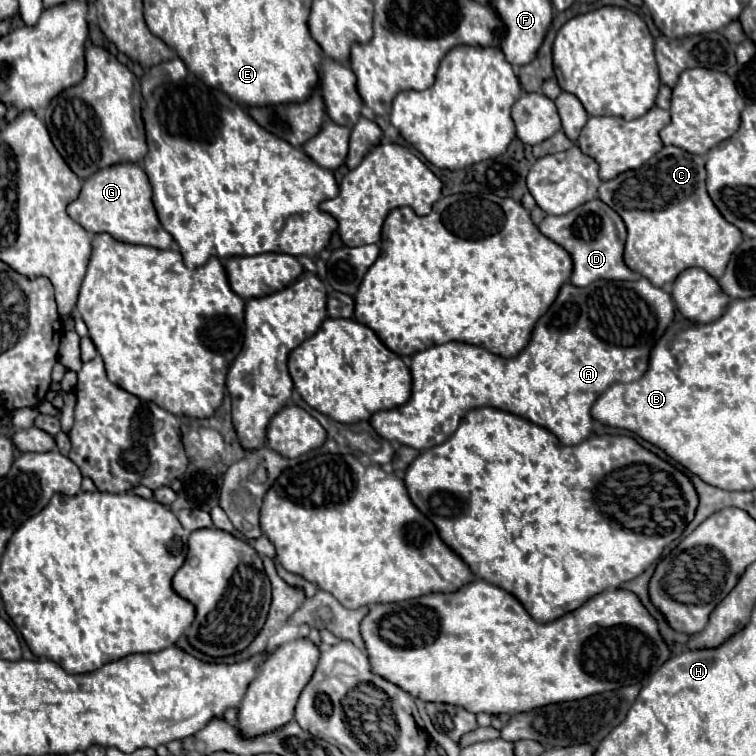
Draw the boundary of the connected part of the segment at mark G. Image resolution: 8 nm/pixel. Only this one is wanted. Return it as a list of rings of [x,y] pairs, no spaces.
[[[118,162],[88,176],[80,196],[68,204],[68,216],[88,232],[108,232],[116,240],[144,244],[154,248],[170,248],[172,236],[158,222],[152,204],[152,186],[142,166],[136,162]]]

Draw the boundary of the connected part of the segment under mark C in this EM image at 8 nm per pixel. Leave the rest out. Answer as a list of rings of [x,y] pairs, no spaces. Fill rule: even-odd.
[[[664,146],[642,168],[600,184],[600,200],[620,214],[628,228],[624,262],[654,286],[672,282],[682,270],[698,266],[712,278],[726,270],[742,232],[726,222],[706,192],[706,158],[676,146]]]

